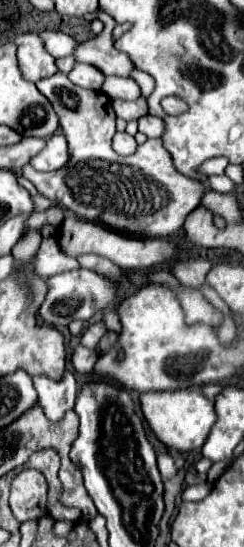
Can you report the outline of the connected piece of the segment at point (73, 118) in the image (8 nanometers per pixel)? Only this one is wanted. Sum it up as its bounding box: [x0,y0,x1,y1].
[24,73,206,237]

